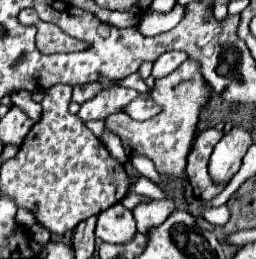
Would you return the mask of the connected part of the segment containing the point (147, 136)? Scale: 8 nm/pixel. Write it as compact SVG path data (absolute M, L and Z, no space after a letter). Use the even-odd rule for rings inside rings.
M186 59L176 71L172 71L168 77L158 79L156 87L150 91L150 97L154 103L162 107L162 111L146 121L134 121L128 113L114 113L112 117L106 119L106 127L116 133L122 141L124 151L128 157L144 155L148 159L156 159L156 171L160 173L162 179L170 181L182 181L182 195L186 199L192 197L192 187L188 179L184 177L184 167L186 167L186 157L190 153L190 143L196 133L196 123L198 123L198 113L208 101L208 89L206 81L200 73L200 67L196 61Z

